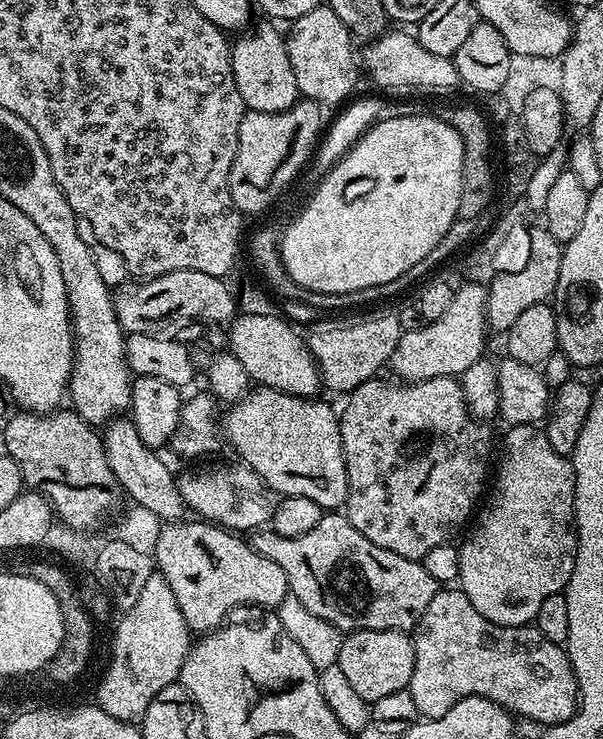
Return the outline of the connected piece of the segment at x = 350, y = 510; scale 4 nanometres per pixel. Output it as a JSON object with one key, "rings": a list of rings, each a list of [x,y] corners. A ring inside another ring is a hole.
{"rings":[[[443,376],[396,384],[380,379],[362,382],[362,386],[347,393],[348,405],[338,416],[342,438],[340,454],[344,457],[348,483],[348,496],[342,508],[354,530],[370,538],[374,546],[402,554],[402,558],[423,561],[434,546],[449,543],[452,535],[473,519],[476,499],[485,495],[490,480],[488,459],[492,456],[492,432],[488,428],[491,427],[468,413],[459,379]]]}

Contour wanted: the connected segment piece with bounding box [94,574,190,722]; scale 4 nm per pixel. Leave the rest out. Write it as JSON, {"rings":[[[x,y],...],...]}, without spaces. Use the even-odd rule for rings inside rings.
{"rings":[[[154,574],[150,582],[146,582],[138,602],[134,602],[134,606],[130,606],[130,610],[119,618],[120,625],[112,636],[112,657],[109,658],[108,669],[96,688],[94,700],[102,710],[106,710],[106,714],[125,722],[136,722],[163,688],[179,681],[184,660],[188,657],[190,629],[186,618],[182,618],[182,610],[178,610],[178,602],[174,598],[174,592],[170,590],[170,582],[166,582],[166,578],[159,574]]]}

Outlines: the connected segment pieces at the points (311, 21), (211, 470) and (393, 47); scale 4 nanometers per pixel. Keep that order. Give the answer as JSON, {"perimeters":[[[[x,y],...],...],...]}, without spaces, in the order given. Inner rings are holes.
{"perimeters":[[[[321,2],[314,10],[310,10],[310,14],[302,14],[302,18],[291,21],[290,28],[292,37],[289,35],[286,40],[288,57],[290,66],[294,66],[294,82],[301,97],[317,100],[322,106],[343,105],[356,88],[358,56],[352,53],[354,37],[342,18],[338,18],[338,14],[334,14],[327,3]]],[[[235,463],[212,464],[209,468],[179,473],[180,496],[184,499],[185,509],[201,521],[227,528],[237,534],[248,534],[263,529],[271,521],[276,512],[278,496],[247,464]]],[[[385,31],[383,36],[365,43],[362,52],[362,68],[380,88],[421,88],[424,92],[444,92],[460,84],[455,63],[449,57],[435,56],[416,41],[415,35]]]]}

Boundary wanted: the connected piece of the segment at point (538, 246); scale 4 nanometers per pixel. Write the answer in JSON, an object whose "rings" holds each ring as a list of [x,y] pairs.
{"rings":[[[530,227],[530,256],[526,266],[514,273],[500,273],[487,285],[488,297],[484,316],[493,333],[507,333],[510,326],[530,306],[538,306],[551,301],[558,286],[558,270],[562,270],[562,245],[548,232],[547,227]]]}

